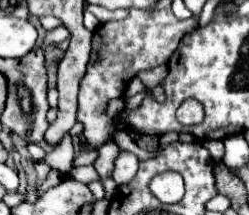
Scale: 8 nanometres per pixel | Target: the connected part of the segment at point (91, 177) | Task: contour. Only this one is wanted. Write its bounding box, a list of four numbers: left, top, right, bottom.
[68,165,98,183]

